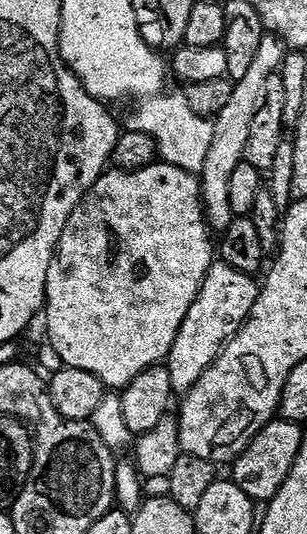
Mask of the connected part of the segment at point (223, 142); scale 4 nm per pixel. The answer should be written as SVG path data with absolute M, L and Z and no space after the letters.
M264 34L257 58L253 66L245 72L245 77L234 80L233 97L225 101L225 109L214 116L213 141L209 144L209 153L205 156L203 170L198 172L199 193L203 196L203 214L207 216L207 225L212 232L222 233L229 229L232 221L229 209L229 184L237 165L245 160L245 145L249 145L249 133L253 129L253 117L257 117L257 109L263 101L265 81L275 75L283 65L285 44L278 35Z

